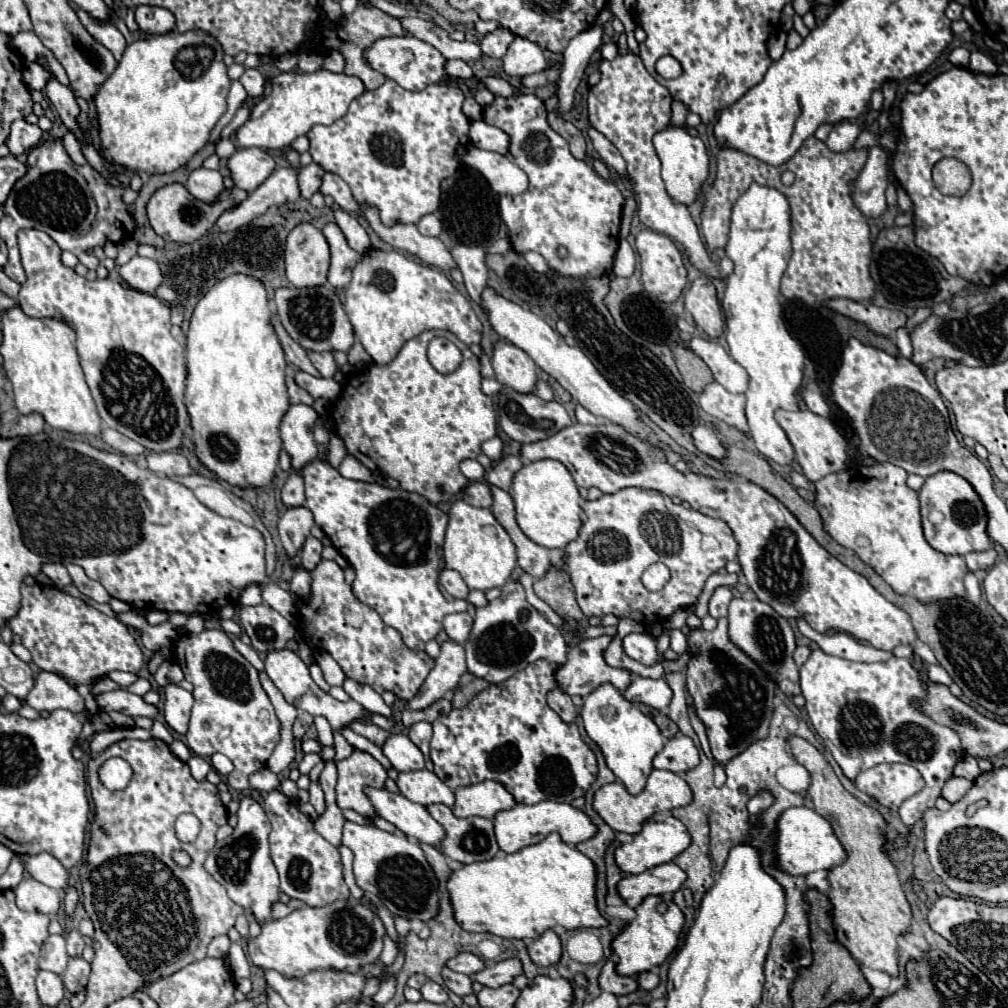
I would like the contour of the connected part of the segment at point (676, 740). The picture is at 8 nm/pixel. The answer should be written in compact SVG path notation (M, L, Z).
M682 733L666 741L664 749L654 757L656 769L666 769L672 773L686 773L700 763L698 749L694 741Z

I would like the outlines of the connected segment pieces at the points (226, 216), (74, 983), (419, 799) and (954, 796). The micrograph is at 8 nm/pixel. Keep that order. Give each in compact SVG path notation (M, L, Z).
M282 167L276 169L256 191L248 195L246 201L242 201L238 207L232 211L222 213L218 219L220 231L232 231L238 229L246 223L250 223L254 217L264 215L264 211L272 205L282 205L296 201L300 197L300 187L298 187L298 169L296 167Z
M72 957L72 959L68 961L66 971L62 973L64 987L66 987L70 993L84 991L84 989L86 989L86 983L88 983L88 975L90 975L90 963L84 961L84 959Z
M406 771L398 775L398 787L400 793L420 805L432 805L432 803L444 803L448 807L454 805L454 791L438 779L432 771Z
M950 777L950 779L944 783L940 795L942 795L946 801L956 803L956 801L960 801L960 799L966 795L966 791L968 791L970 787L972 787L972 781L968 781L968 779L964 779L964 777Z

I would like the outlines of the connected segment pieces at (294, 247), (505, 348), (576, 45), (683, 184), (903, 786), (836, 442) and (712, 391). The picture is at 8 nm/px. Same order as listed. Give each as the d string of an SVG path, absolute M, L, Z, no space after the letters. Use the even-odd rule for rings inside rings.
M312 223L296 225L286 239L286 279L294 287L326 285L330 267L328 241Z
M498 343L492 353L496 381L518 393L532 393L538 381L536 363L516 345Z
M592 25L590 29L576 35L564 51L564 63L558 79L558 113L568 113L574 107L574 91L584 75L584 69L592 57L592 53L602 45L604 29L600 25Z
M670 123L666 129L658 131L652 141L656 147L656 155L662 163L662 179L666 183L666 191L676 203L690 205L708 177L708 153L702 139L690 135L686 127L676 127Z
M882 763L878 767L862 771L854 785L874 797L888 809L898 809L908 797L916 795L924 787L922 775L904 763Z
M808 409L800 411L776 411L776 421L780 427L786 431L794 451L796 451L796 461L802 467L802 473L810 481L818 481L830 473L838 473L846 469L848 457L848 441L838 433L836 425L820 415L814 415Z
M712 381L702 389L702 393L698 395L698 401L700 401L700 407L714 419L720 419L736 429L748 431L746 415L744 415L744 405L746 405L744 395L734 395L726 391L720 383Z

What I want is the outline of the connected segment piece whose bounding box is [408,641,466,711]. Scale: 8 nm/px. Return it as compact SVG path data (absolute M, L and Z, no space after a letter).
M454 641L442 643L442 651L434 663L434 669L424 679L420 691L408 701L408 707L418 711L418 709L426 709L430 703L438 701L438 699L442 699L448 689L458 685L464 671L466 671L464 647Z

